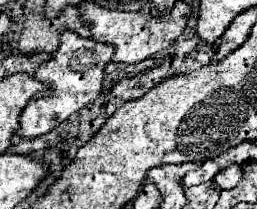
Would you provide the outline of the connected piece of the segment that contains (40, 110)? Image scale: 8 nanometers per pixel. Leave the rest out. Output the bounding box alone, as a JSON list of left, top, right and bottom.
[16,31,114,137]

